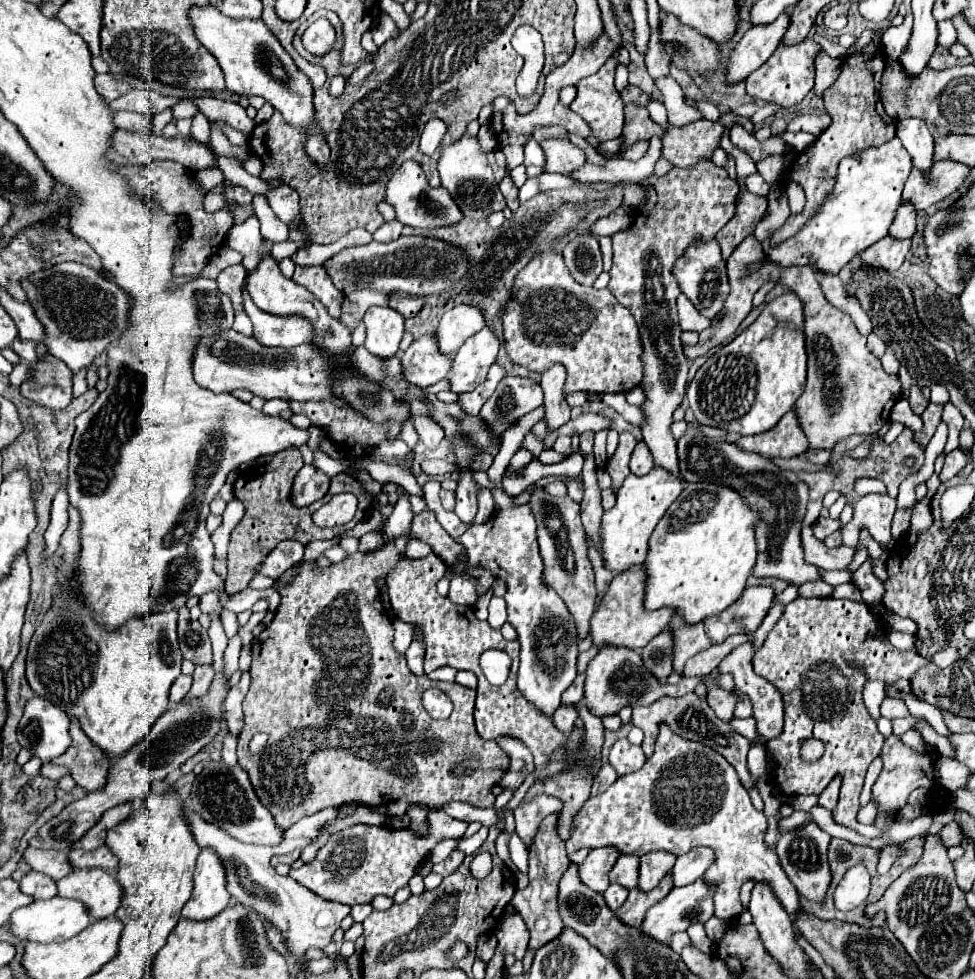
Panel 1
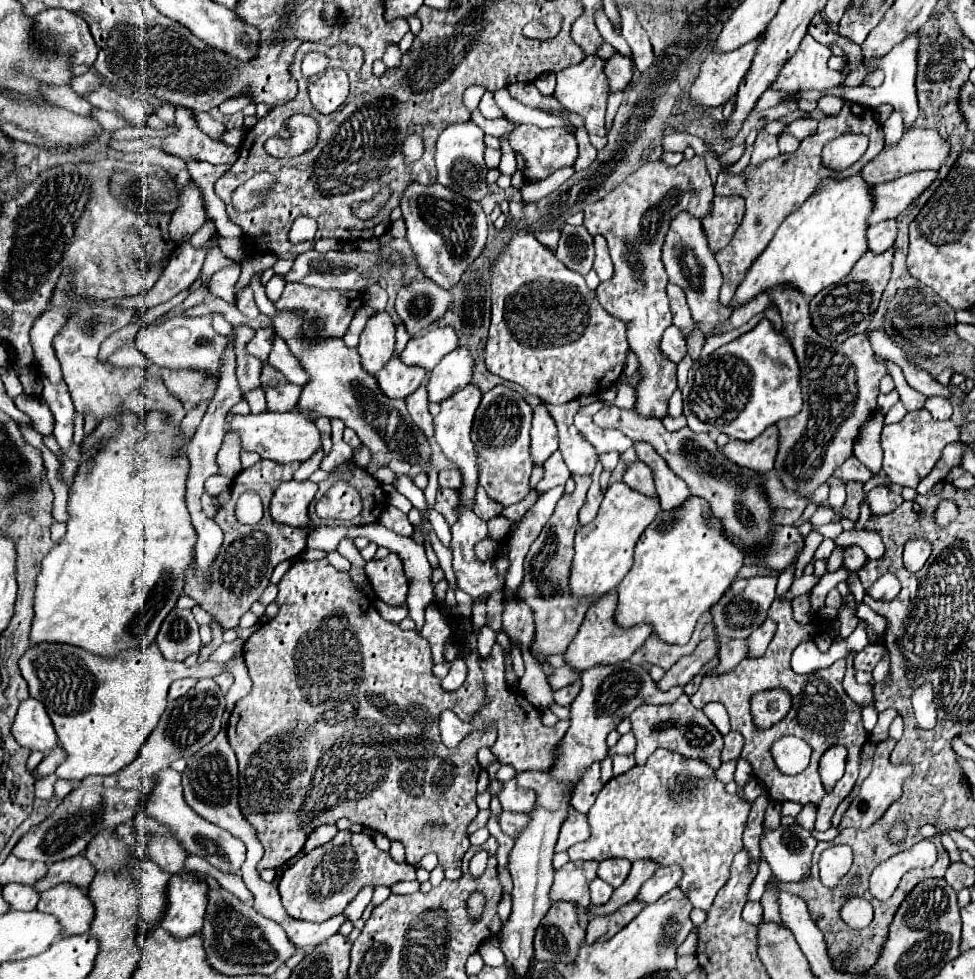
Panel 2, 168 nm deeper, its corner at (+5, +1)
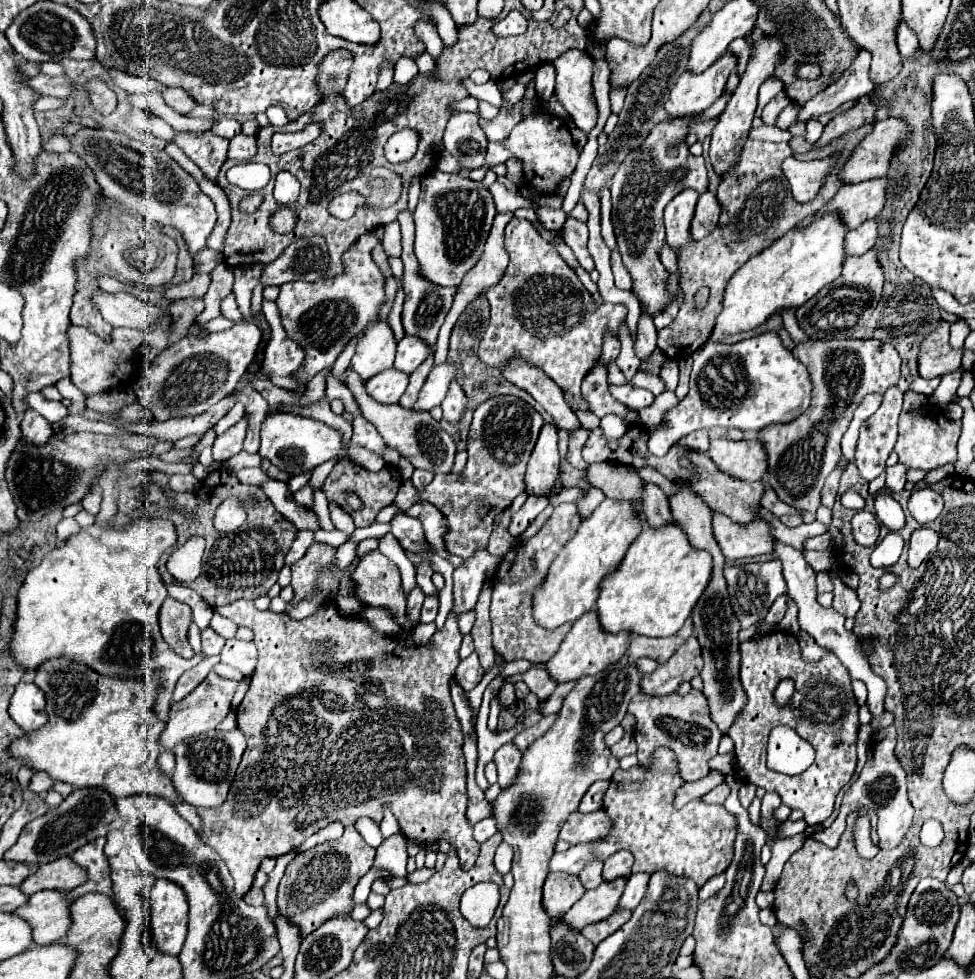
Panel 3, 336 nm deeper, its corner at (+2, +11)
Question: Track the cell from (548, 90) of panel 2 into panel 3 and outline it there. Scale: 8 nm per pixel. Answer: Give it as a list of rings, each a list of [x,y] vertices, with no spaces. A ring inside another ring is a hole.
[[[542,64],[536,68],[534,74],[534,84],[536,84],[536,96],[538,100],[548,100],[554,92],[554,76],[556,70],[552,64]]]

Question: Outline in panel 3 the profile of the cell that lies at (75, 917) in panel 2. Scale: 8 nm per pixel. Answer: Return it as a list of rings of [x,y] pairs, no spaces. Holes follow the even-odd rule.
[[[42,890],[20,906],[16,914],[30,922],[34,944],[46,946],[68,934],[68,926],[72,924],[68,918],[68,908],[70,904],[64,902],[64,894],[58,890]]]

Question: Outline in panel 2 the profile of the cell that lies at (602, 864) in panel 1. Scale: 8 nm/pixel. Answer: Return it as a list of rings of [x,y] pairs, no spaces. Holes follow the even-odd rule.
[[[567,862],[561,870],[555,872],[555,880],[549,892],[551,902],[573,902],[577,906],[587,908],[589,902],[589,880],[597,876],[599,864],[581,864]]]

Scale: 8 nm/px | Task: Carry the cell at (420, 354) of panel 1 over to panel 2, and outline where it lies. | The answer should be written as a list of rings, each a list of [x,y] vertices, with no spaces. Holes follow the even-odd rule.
[[[393,356],[393,360],[381,368],[375,380],[387,398],[407,398],[417,390],[417,386],[423,384],[425,372],[419,368],[405,368],[403,364],[397,364],[397,356]]]

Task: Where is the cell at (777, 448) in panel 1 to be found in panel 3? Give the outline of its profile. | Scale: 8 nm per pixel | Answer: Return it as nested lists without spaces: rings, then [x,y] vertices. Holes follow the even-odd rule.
[[[724,438],[712,440],[708,452],[720,470],[742,480],[760,480],[764,478],[764,470],[768,470],[768,456],[756,438],[738,442]]]

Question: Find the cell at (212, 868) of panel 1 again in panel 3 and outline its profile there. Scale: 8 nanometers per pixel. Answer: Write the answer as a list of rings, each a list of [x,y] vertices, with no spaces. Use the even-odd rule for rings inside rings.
[[[160,878],[154,882],[148,894],[145,894],[145,889],[142,891],[142,897],[149,903],[148,928],[152,932],[156,946],[166,954],[180,954],[184,946],[184,938],[188,934],[188,898],[184,898],[184,890],[180,890],[176,882],[168,882]]]

